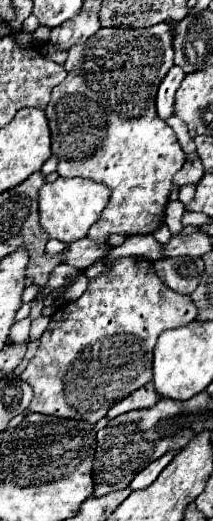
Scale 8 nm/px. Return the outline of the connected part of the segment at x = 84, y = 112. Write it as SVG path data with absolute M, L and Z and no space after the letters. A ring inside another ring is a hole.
M158 23L146 29L98 29L86 45L68 51L64 69L68 77L52 89L46 117L52 131L52 155L58 159L60 177L88 177L106 187L112 195L100 219L90 227L88 237L104 245L114 233L150 235L164 223L164 211L172 189L174 173L184 165L182 153L172 127L156 115L156 91L172 67L174 27Z

